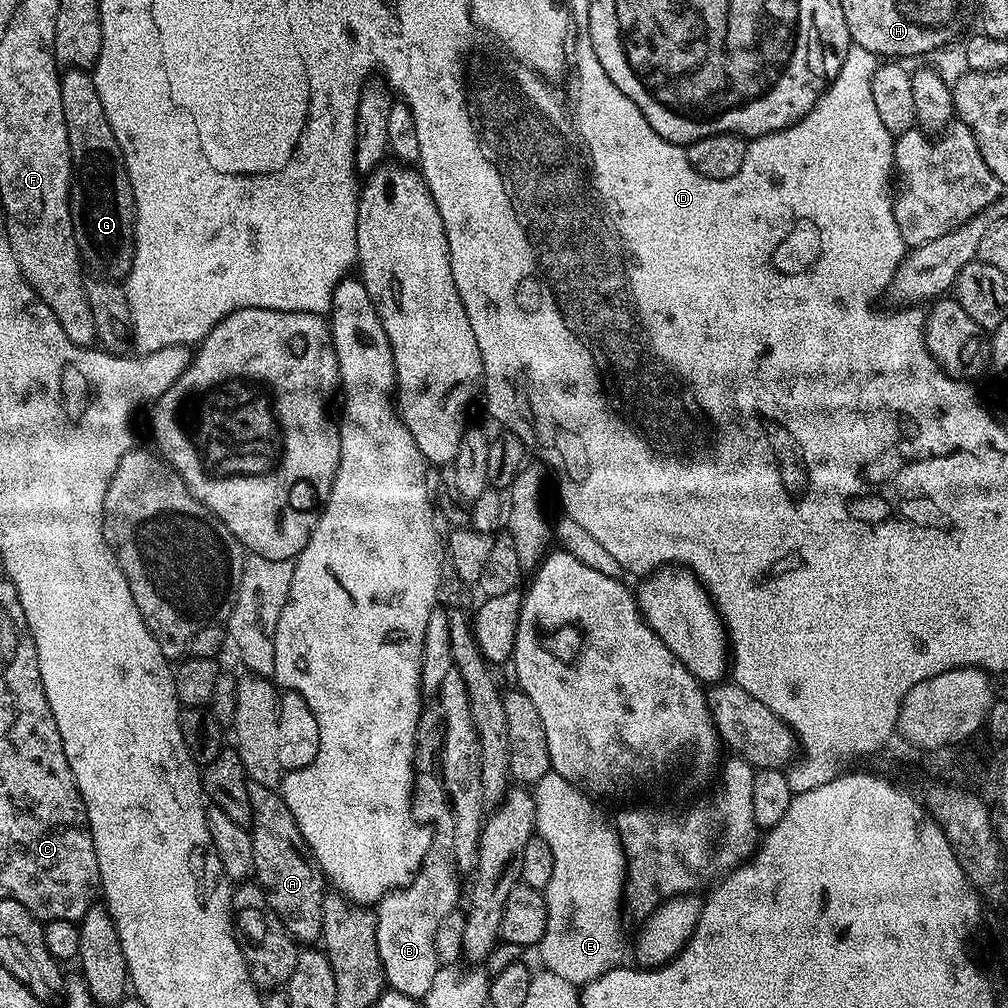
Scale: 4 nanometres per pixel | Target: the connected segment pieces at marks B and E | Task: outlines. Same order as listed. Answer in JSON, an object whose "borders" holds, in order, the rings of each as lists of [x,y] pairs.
{"borders":[[[[456,865],[450,868],[423,868],[424,876],[415,876],[405,888],[404,896],[400,900],[388,900],[388,940],[377,940],[377,952],[379,954],[382,973],[385,983],[395,992],[408,997],[423,999],[432,983],[434,974],[440,965],[434,954],[434,935],[438,925],[446,914],[455,911],[458,898],[462,896],[462,888],[458,884],[460,878]]],[[[548,771],[540,781],[531,789],[532,797],[536,803],[536,827],[535,835],[539,839],[546,842],[546,846],[552,855],[552,873],[550,874],[550,882],[542,890],[544,894],[544,905],[546,906],[546,930],[542,934],[538,951],[540,951],[540,960],[547,971],[558,974],[558,978],[562,978],[566,982],[583,986],[589,984],[591,980],[596,980],[602,974],[606,974],[610,969],[617,967],[616,951],[620,948],[620,908],[622,912],[622,897],[624,895],[624,885],[626,883],[626,865],[624,863],[624,847],[620,844],[620,838],[616,835],[616,829],[611,823],[603,824],[596,817],[596,808],[591,804],[589,797],[585,795],[581,789],[575,784],[571,784],[569,780],[562,778],[560,774]]]]}

